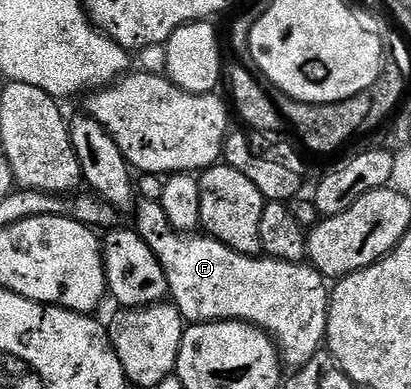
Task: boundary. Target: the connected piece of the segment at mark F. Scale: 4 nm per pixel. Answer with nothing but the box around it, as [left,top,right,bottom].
[134,198,329,369]

